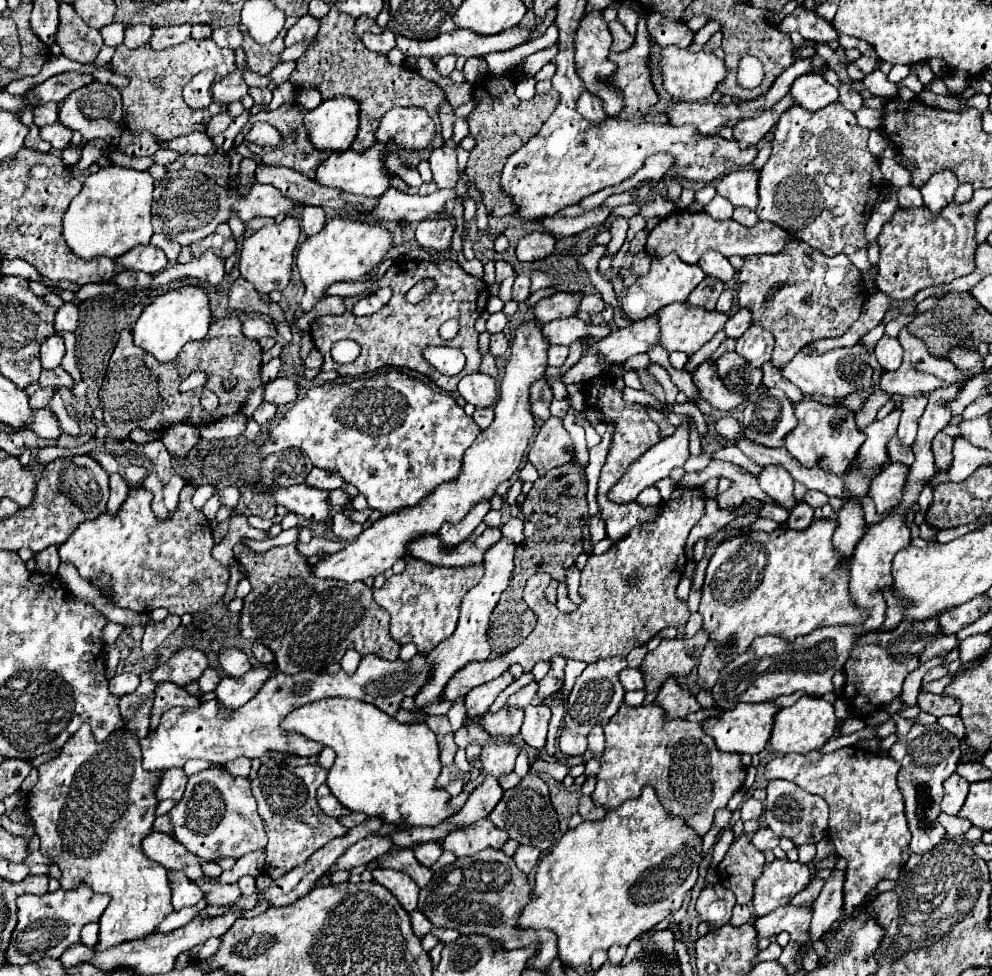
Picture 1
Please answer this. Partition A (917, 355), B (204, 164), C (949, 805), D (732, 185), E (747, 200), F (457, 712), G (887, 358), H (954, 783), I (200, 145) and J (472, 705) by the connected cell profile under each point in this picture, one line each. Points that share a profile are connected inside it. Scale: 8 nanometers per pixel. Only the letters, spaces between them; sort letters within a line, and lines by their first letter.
A
B
C H
D E
F
G
I
J

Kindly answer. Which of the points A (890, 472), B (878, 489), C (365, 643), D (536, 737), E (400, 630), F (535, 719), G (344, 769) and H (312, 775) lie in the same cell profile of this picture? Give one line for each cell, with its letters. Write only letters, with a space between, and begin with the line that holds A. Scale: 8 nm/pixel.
A B
C
D F
E
G
H

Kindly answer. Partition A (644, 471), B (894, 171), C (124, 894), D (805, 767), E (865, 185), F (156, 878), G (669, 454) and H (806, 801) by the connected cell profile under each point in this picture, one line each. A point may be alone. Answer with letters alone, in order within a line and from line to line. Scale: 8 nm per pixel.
A G
B
C F
D
E
H

